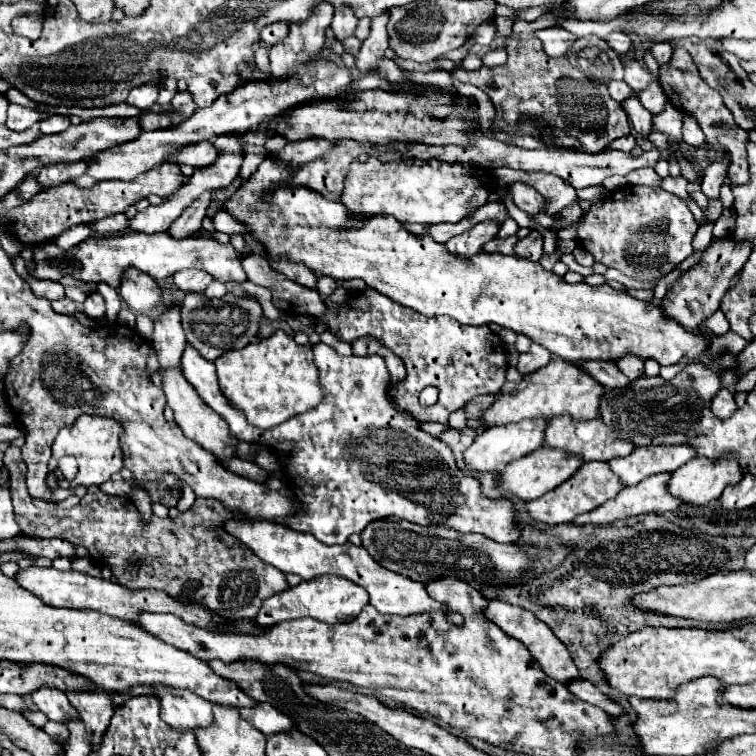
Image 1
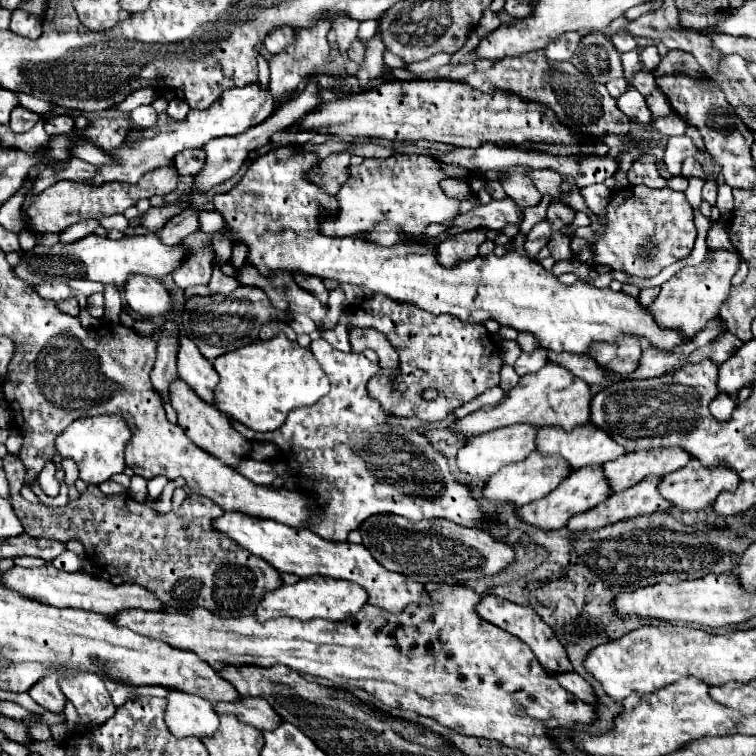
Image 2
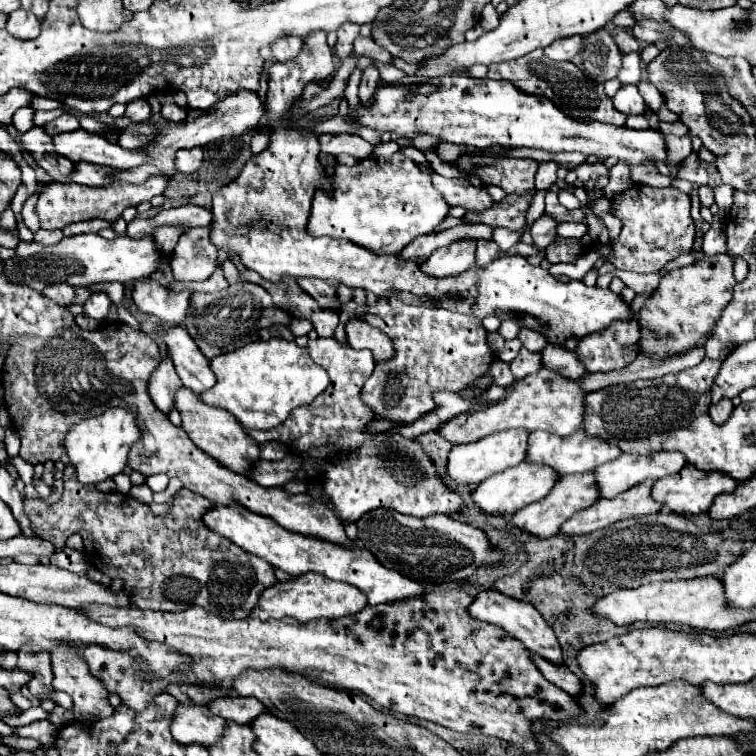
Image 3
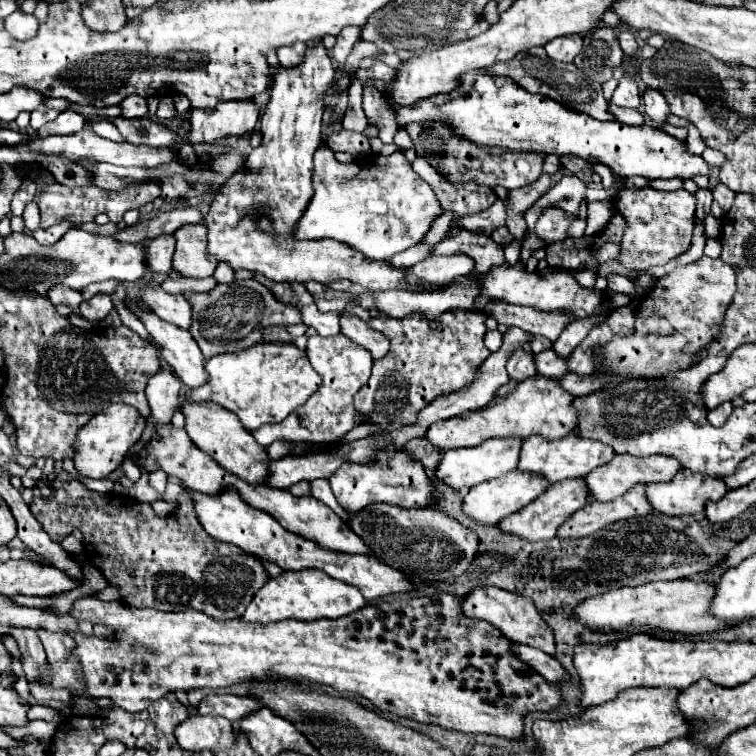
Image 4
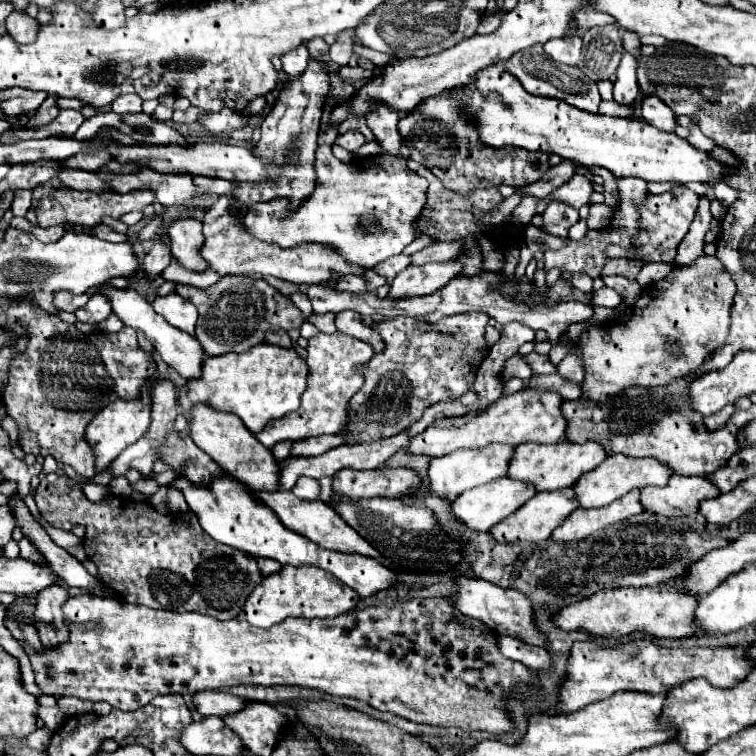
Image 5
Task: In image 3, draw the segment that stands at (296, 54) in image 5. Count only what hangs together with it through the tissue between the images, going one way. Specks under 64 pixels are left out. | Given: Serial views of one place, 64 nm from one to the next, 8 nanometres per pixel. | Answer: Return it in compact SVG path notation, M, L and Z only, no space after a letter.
M280 36L272 46L270 46L272 54L276 60L290 60L294 58L300 50L302 50L302 38L296 36Z

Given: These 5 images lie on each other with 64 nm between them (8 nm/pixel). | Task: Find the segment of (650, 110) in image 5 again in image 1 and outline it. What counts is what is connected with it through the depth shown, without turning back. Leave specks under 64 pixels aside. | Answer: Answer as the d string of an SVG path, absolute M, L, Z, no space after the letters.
M638 58L626 62L624 66L624 82L634 90L644 90L654 80L652 72L640 64Z

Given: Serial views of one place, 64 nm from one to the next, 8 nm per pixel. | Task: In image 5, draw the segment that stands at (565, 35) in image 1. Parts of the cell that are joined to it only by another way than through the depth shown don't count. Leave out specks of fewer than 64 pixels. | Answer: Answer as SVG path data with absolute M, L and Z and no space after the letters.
M568 34L564 38L554 38L552 42L544 44L546 54L560 62L560 64L568 64L568 66L576 66L578 58L580 58L580 50L582 50L582 38L578 34Z

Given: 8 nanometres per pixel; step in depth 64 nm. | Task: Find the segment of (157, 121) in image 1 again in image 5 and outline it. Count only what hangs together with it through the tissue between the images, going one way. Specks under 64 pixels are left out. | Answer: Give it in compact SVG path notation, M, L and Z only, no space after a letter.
M122 94L114 100L112 108L118 114L138 114L142 112L142 98L136 94Z

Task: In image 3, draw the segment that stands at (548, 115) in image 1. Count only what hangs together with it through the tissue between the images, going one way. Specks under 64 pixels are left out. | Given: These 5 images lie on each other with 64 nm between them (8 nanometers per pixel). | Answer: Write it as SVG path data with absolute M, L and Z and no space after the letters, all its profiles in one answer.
M541 48L518 58L518 60L492 64L488 68L486 78L490 78L490 80L508 80L514 86L518 86L518 90L524 92L524 94L548 98L548 100L556 102L556 106L560 106L560 110L564 110L564 114L568 114L570 118L576 118L576 120L584 120L584 122L592 120L592 122L604 122L604 124L614 124L614 126L624 126L626 124L626 114L620 114L612 106L612 100L604 92L604 84L592 82L572 62L554 62L550 60Z

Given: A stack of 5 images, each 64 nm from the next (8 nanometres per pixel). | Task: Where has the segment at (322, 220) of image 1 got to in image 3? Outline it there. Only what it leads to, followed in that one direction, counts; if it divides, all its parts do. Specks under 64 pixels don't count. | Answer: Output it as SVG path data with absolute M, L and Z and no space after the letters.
M320 32L304 38L304 46L296 58L270 66L270 88L266 96L266 116L274 128L270 132L270 146L252 156L242 174L212 196L214 224L210 226L210 238L214 246L240 254L246 268L256 270L270 282L282 276L294 276L346 284L376 296L410 292L418 298L440 302L442 308L460 310L462 314L472 312L476 318L494 314L500 320L518 320L522 314L528 314L542 324L542 336L554 346L564 346L568 338L582 340L588 334L608 328L616 320L632 320L632 308L620 294L596 286L588 288L580 280L568 284L558 282L542 266L530 266L524 256L502 256L486 266L472 264L466 272L436 278L424 274L422 258L404 260L398 254L372 254L348 240L310 236L306 226L312 194L316 194L318 188L328 188L322 178L324 168L318 162L320 144L316 134L310 130L292 130L282 116L286 116L308 82L320 84L330 78L334 70L332 50L326 44L326 34Z

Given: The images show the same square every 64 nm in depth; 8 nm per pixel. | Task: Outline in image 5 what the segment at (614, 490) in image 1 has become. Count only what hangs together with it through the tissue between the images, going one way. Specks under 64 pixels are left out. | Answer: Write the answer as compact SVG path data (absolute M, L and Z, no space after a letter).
M572 486L568 490L554 490L554 492L538 492L534 498L530 498L524 506L520 506L512 516L504 518L500 524L496 524L490 532L500 542L532 542L532 544L544 544L554 528L558 528L572 510L576 510L580 504L576 502L576 492Z

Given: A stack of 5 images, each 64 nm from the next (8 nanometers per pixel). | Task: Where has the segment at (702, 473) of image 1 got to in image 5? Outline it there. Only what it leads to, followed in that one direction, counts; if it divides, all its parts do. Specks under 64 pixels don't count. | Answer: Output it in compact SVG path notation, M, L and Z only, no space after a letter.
M674 474L664 488L646 486L642 490L644 510L660 516L688 516L698 512L702 500L718 498L720 488L702 476Z

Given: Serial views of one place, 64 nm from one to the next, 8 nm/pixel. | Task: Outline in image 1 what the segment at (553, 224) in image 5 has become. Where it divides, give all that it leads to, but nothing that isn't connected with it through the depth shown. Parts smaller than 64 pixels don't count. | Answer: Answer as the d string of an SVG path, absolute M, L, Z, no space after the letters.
M532 232L530 236L518 240L516 246L514 246L514 254L518 258L528 258L532 262L538 262L540 256L544 254L542 252L542 238L540 238L540 234L538 232Z

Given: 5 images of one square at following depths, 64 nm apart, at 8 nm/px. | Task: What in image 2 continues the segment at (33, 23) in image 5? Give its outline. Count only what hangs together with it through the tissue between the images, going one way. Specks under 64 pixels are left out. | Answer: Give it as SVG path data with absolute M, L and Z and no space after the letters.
M14 10L12 12L12 22L10 22L10 30L14 34L26 36L26 38L38 38L42 34L42 22L38 16L24 12L24 10Z

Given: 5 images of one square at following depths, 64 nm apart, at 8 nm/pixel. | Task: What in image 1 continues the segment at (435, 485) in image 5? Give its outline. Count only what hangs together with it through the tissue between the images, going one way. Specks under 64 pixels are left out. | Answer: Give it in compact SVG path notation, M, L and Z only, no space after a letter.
M536 418L536 420L524 420L518 424L508 424L508 426L492 426L484 432L480 432L474 440L474 444L464 452L466 464L474 470L504 470L504 466L512 460L518 460L536 448L542 446L544 442L544 430L548 426L546 418Z

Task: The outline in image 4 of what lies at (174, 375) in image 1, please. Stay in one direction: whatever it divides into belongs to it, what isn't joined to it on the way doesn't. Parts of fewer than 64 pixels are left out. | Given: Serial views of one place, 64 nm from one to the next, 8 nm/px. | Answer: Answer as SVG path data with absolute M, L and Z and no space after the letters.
M184 402L184 406L180 410L186 418L186 432L200 450L210 454L222 468L240 476L242 480L246 480L250 484L264 484L264 480L268 476L270 458L268 458L266 450L254 440L254 436L240 424L236 414L224 410L222 406L216 406L212 402L206 402L206 406L200 406L194 402Z

